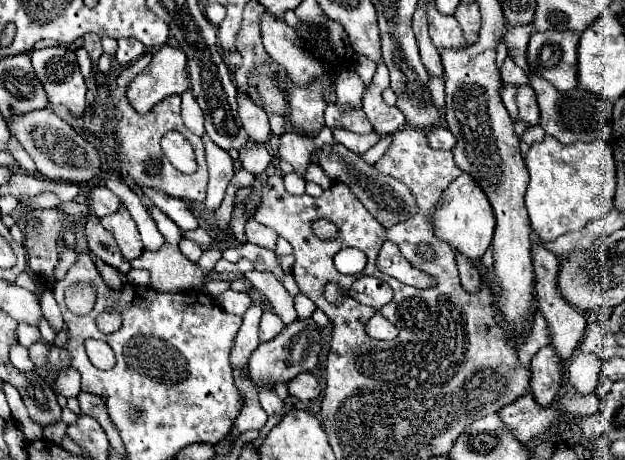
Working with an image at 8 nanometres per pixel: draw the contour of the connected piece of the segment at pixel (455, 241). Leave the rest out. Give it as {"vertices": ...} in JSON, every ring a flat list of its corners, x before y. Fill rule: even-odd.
{"vertices":[[461,173,455,181,449,183,449,187,441,193,441,199,437,201,433,213,431,213,431,225,435,237,445,241,451,249,459,251,469,261,477,261,483,257,483,253,489,249,493,239,493,227,495,217,493,209,487,201,487,195,481,193,481,189,467,177,467,173]]}

